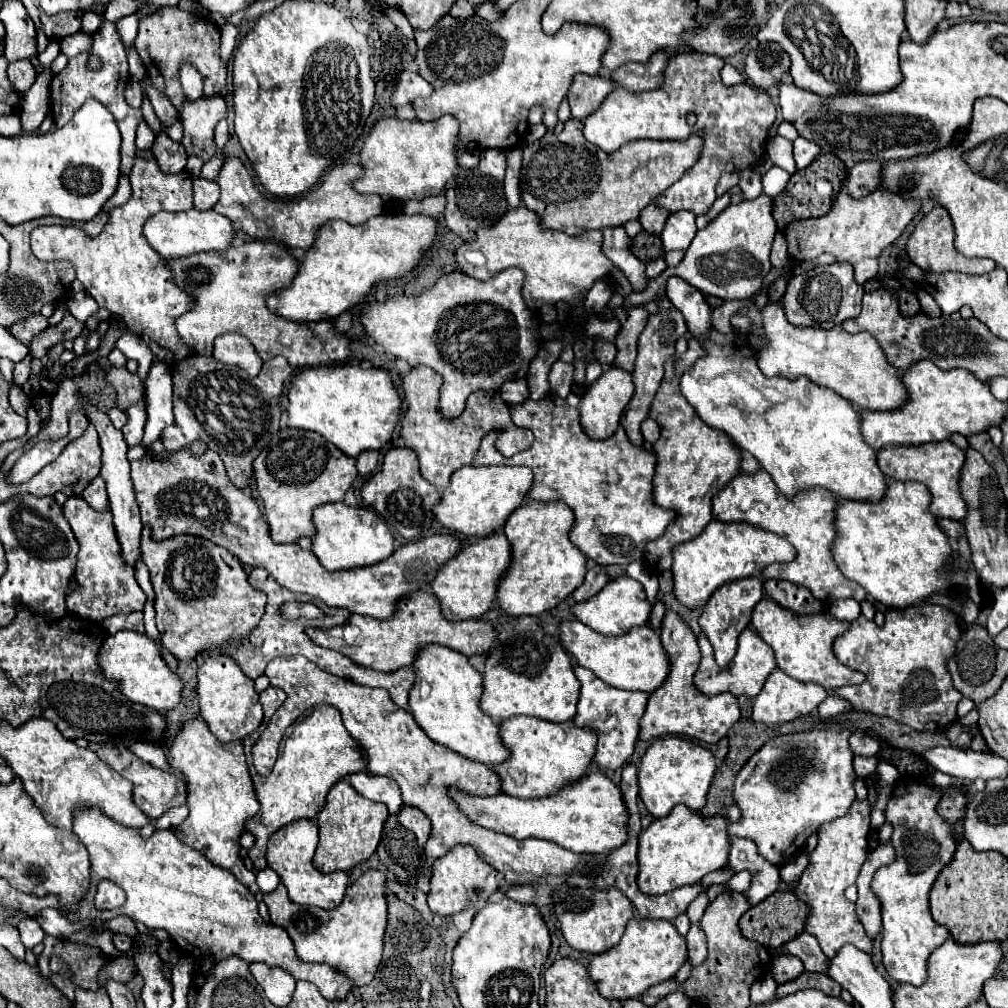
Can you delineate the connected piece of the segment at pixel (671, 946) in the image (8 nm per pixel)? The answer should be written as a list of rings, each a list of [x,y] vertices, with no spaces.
[[[634,917],[626,925],[626,931],[618,945],[614,945],[610,951],[604,951],[602,955],[590,955],[588,973],[598,983],[598,991],[602,997],[624,1001],[640,997],[640,993],[648,987],[672,979],[684,963],[684,959],[686,939],[678,935],[670,921]]]

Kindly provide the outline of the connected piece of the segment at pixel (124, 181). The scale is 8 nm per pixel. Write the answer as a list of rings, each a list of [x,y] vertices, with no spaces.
[[[121,175],[119,179],[118,189],[116,193],[105,203],[103,211],[109,211],[110,209],[123,205],[131,197],[132,189],[130,185],[129,177]]]

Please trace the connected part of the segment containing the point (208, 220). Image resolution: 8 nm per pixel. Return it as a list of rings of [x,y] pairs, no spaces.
[[[190,209],[184,213],[164,213],[158,211],[144,223],[144,237],[148,239],[150,247],[158,251],[162,257],[172,259],[172,257],[182,257],[182,255],[192,255],[200,251],[222,251],[232,245],[232,233],[234,227],[228,217],[208,209],[208,211],[198,211]]]

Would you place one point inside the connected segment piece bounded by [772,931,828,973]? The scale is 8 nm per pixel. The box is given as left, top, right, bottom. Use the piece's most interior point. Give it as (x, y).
(805, 947)

